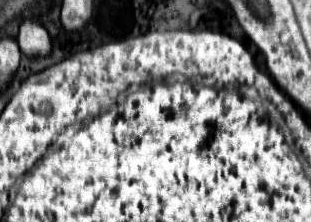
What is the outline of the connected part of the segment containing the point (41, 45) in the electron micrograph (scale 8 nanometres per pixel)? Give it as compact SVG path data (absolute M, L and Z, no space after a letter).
M23 20L21 26L19 26L19 36L17 36L17 42L19 42L19 48L25 56L29 58L45 58L51 54L53 50L53 42L51 42L51 36L49 32L39 26L39 24L33 24L31 20Z

